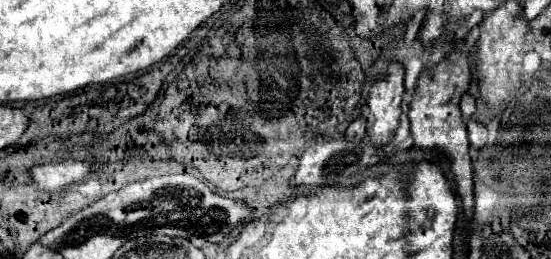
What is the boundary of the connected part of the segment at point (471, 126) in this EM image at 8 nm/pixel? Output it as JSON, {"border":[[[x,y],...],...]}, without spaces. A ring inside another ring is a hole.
{"border":[[[468,119],[468,139],[470,139],[470,143],[474,147],[482,147],[486,143],[486,137],[488,137],[486,127],[476,119]]]}

